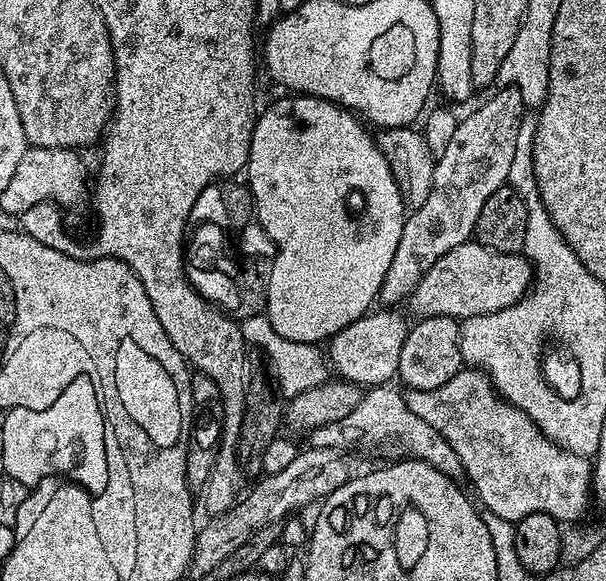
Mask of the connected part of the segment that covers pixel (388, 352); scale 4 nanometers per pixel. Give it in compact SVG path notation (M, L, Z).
M371 311L365 317L356 319L348 327L344 327L335 337L329 338L328 365L334 369L339 378L359 387L373 387L393 382L398 376L400 367L400 350L404 347L404 339L408 328L398 311Z

